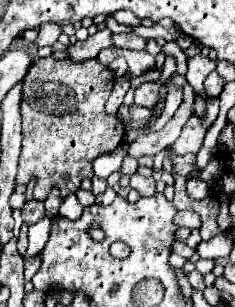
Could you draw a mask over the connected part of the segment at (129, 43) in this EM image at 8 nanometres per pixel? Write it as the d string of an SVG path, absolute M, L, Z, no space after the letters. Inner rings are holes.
M117 33L111 35L111 41L115 47L125 47L125 49L145 49L145 39L135 35L135 33Z

